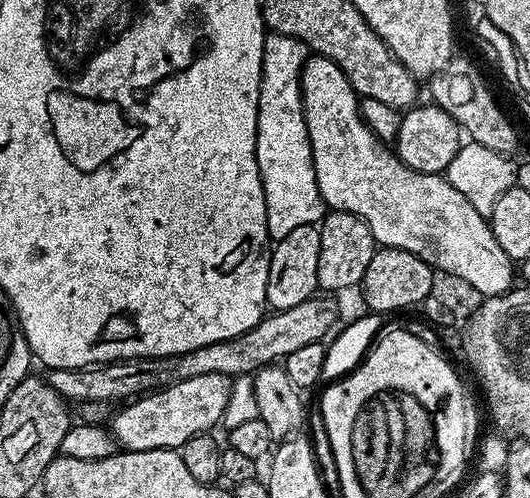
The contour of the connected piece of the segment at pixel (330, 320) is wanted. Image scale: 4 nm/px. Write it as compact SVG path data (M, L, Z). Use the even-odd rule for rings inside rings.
M312 296L300 305L290 309L267 314L260 320L258 326L240 335L238 338L215 342L190 353L166 358L144 358L117 360L115 363L97 364L95 367L76 368L66 370L62 367L49 368L44 375L55 392L63 396L66 401L78 403L107 404L106 401L126 401L141 394L169 386L173 381L180 382L190 377L202 376L205 373L218 373L229 377L255 374L256 370L268 363L283 359L302 349L303 345L310 345L325 340L330 329L338 319L338 307L330 297Z

